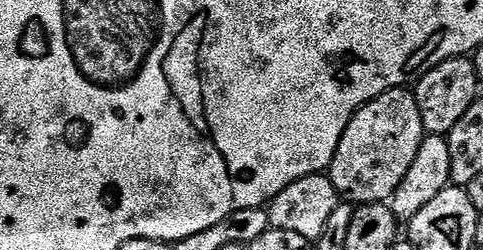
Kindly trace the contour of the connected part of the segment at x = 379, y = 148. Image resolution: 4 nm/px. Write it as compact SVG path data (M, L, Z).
M406 87L389 89L384 95L372 99L363 109L358 110L350 120L336 147L336 155L328 170L329 179L347 202L358 205L389 202L400 187L404 175L408 175L408 167L412 167L412 159L416 159L416 151L420 151L420 143L425 136L427 131L413 92Z

